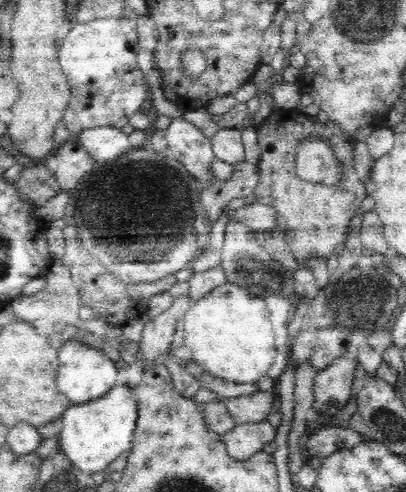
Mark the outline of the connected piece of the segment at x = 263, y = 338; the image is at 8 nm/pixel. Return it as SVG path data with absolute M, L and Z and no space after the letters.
M228 281L192 302L188 312L183 316L184 342L192 350L193 359L200 369L227 381L254 383L269 372L276 358L275 334L269 316L266 302L260 292Z

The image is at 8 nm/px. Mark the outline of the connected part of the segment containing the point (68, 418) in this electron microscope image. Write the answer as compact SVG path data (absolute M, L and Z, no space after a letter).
M126 385L115 386L100 398L72 405L63 412L58 451L88 475L102 472L131 449L137 418L138 403L133 390Z

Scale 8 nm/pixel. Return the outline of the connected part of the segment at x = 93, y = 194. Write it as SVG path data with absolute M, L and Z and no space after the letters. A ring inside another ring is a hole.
M147 147L131 148L120 158L109 161L106 166L92 169L83 177L82 182L84 184L76 196L79 236L84 236L84 248L92 252L116 276L130 278L132 282L158 281L175 274L198 258L201 249L193 231L193 221L202 207L200 188L197 180L175 158L170 159L165 153ZM98 244L104 244L106 250L122 262L116 262Z

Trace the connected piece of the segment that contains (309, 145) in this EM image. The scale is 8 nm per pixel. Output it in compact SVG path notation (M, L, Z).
M312 136L296 148L296 172L302 181L338 188L344 180L341 163L325 138Z

